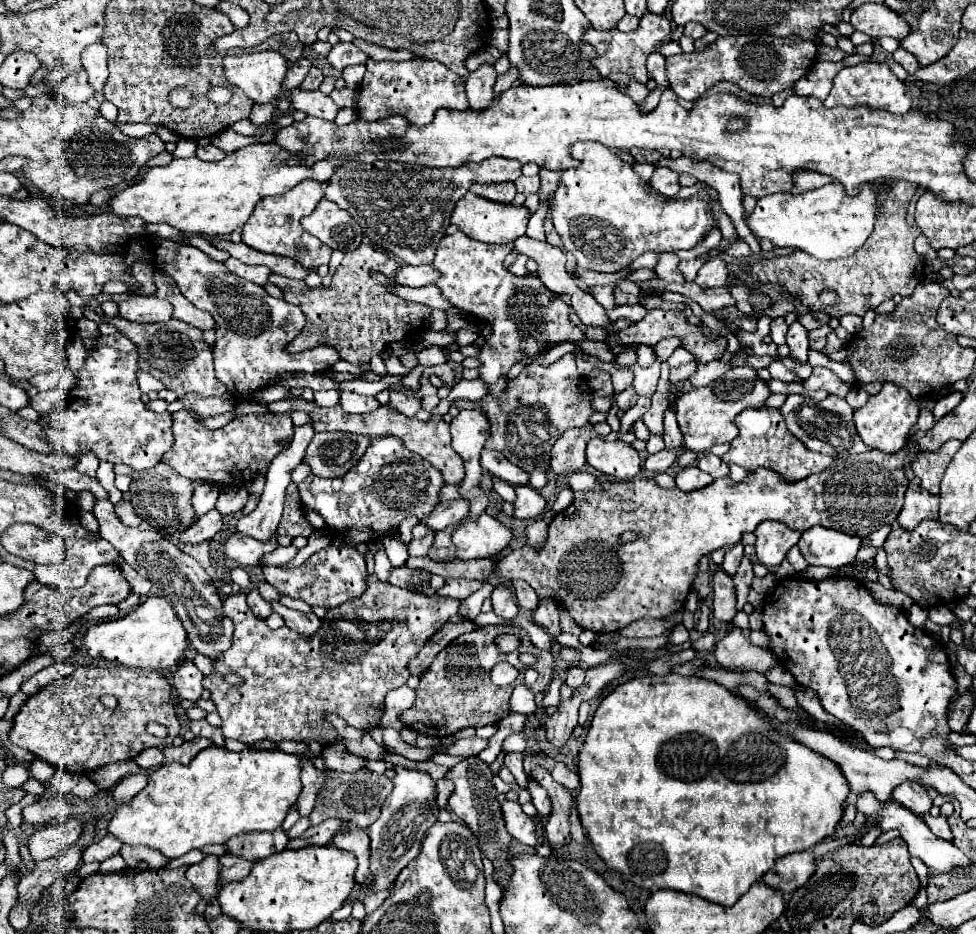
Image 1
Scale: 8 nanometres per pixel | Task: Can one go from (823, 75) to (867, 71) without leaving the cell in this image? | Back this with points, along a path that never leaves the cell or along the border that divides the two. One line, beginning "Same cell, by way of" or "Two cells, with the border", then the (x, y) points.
Two cells, with the border (823, 101), (831, 92), (835, 75), (837, 75), (837, 73), (839, 73), (839, 71), (841, 71), (843, 67), (846, 67)

